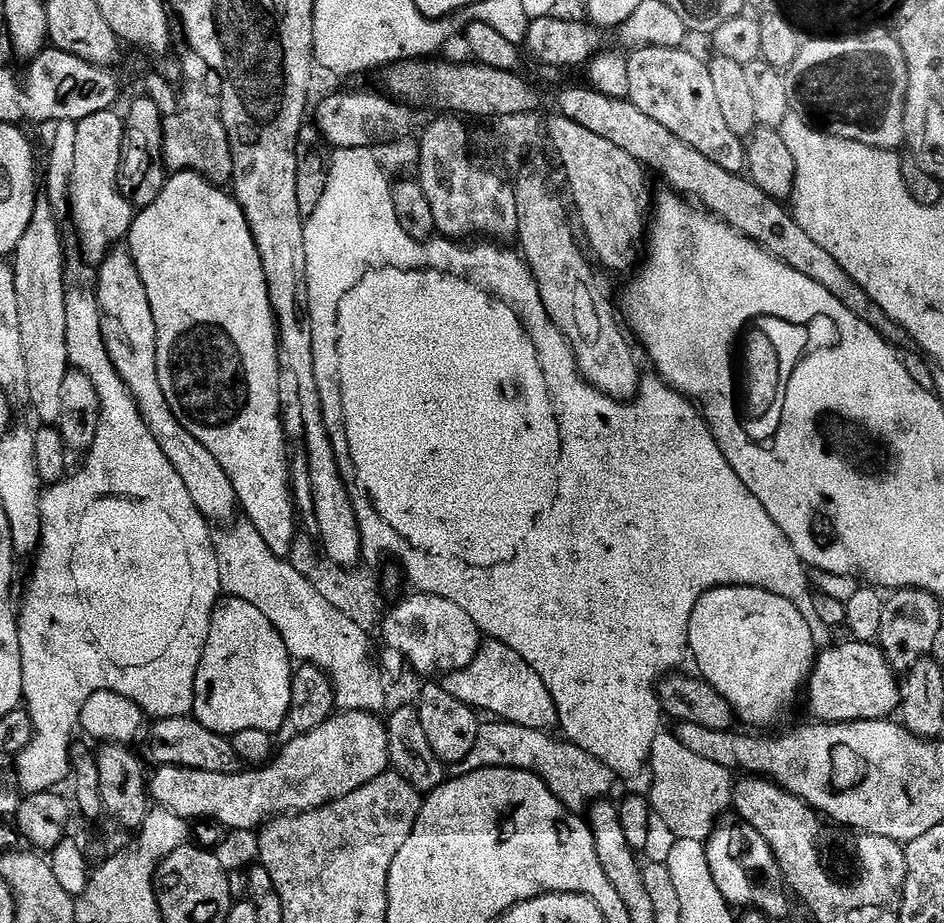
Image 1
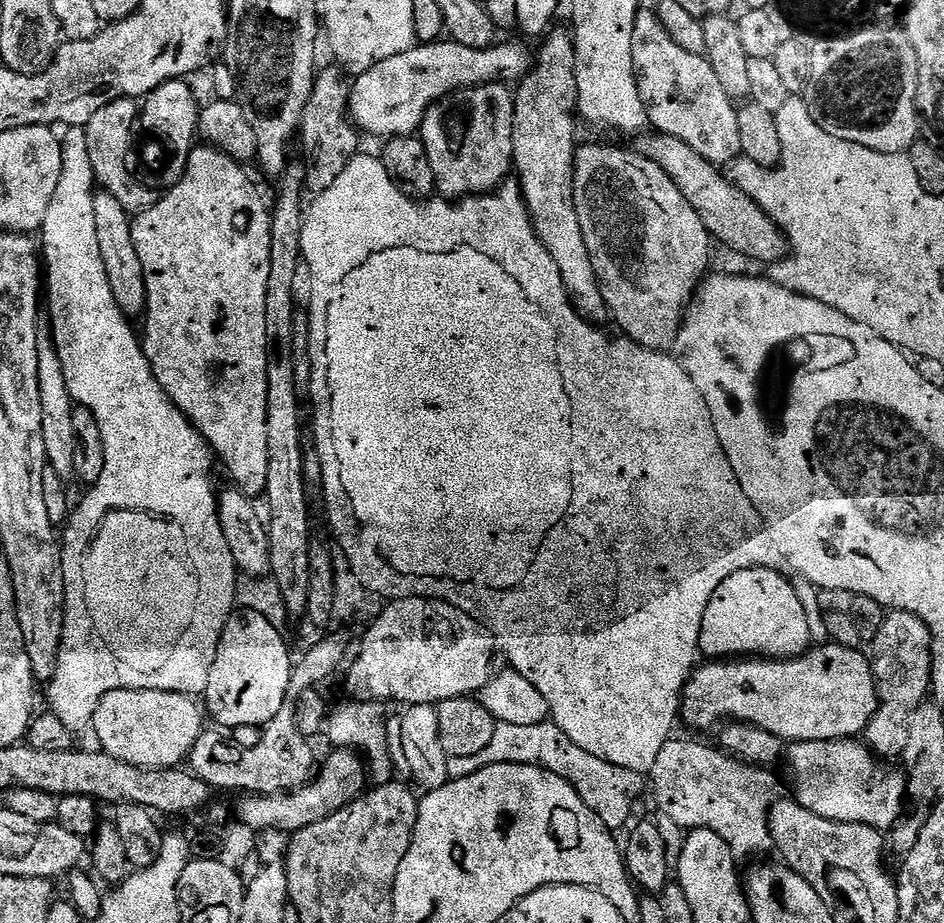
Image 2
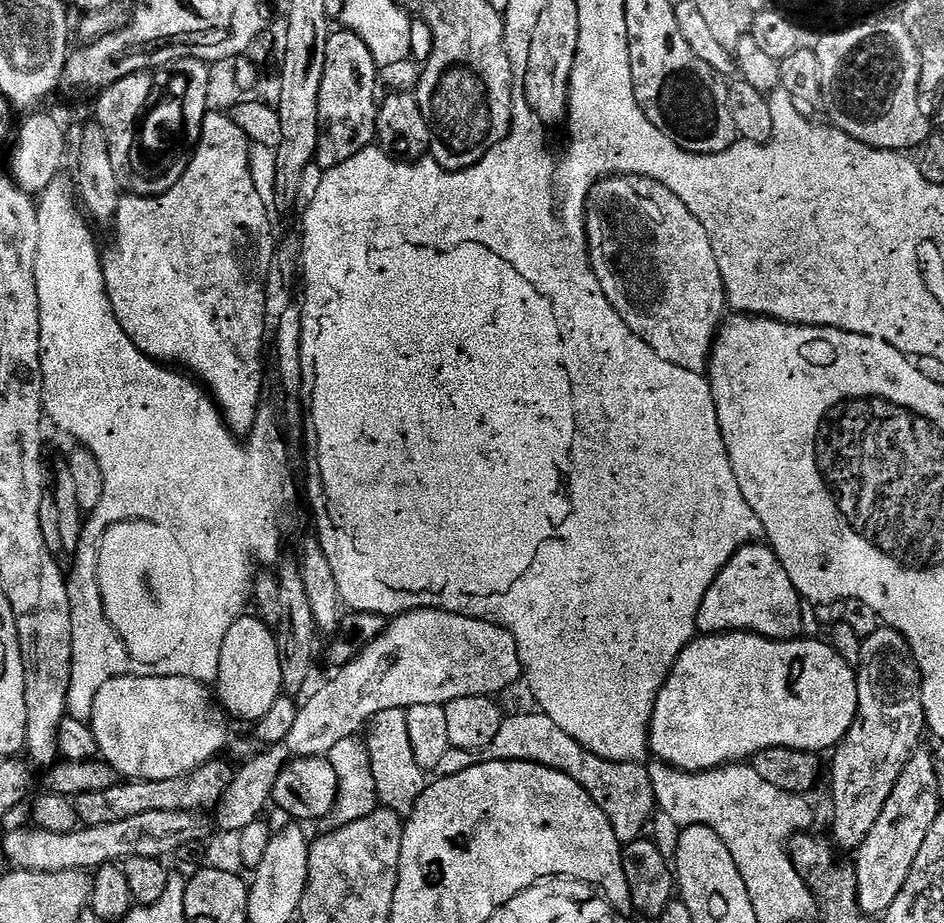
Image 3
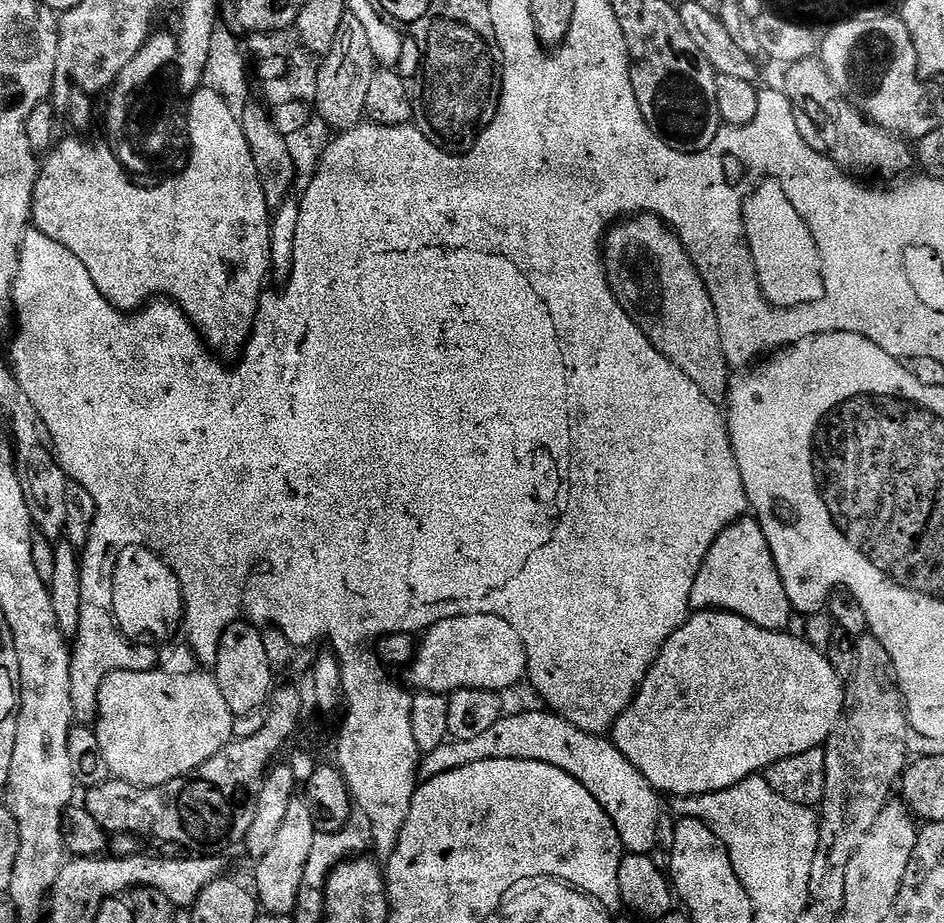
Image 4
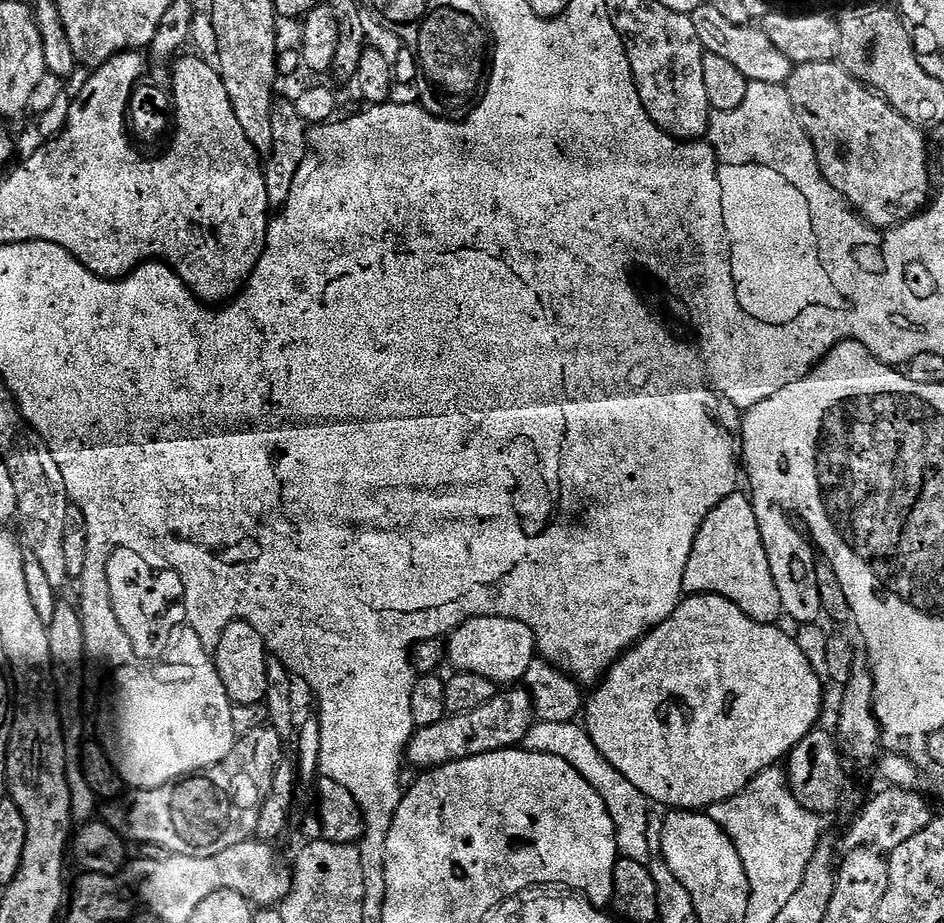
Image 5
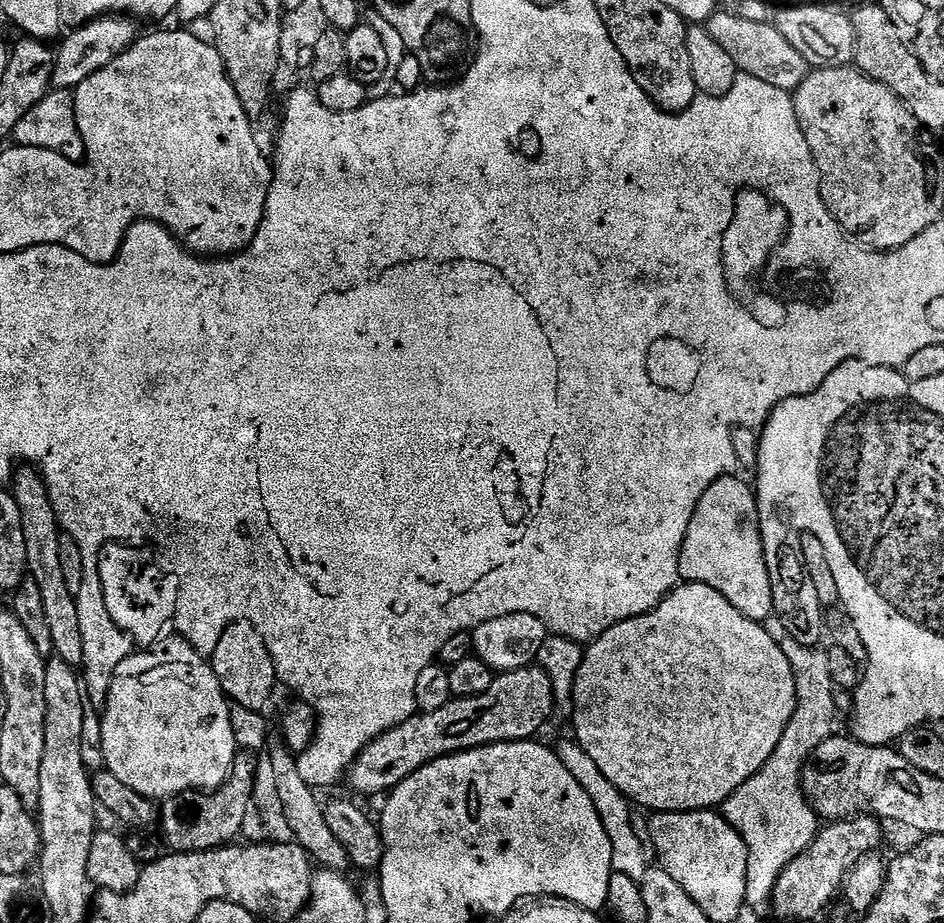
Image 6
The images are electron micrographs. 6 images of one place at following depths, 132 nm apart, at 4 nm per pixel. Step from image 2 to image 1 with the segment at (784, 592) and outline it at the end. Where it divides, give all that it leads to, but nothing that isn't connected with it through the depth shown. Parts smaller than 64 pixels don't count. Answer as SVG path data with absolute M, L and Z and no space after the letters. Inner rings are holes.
M730 586L729 588L715 588L705 594L696 607L695 614L692 616L692 639L690 641L690 652L700 663L698 669L699 675L707 680L709 684L714 686L714 690L718 690L718 694L722 694L730 702L730 706L735 709L737 715L742 719L749 720L752 724L772 724L775 720L780 720L784 716L784 711L795 702L801 699L802 693L805 691L806 685L809 683L813 669L818 661L818 647L816 648L816 636L812 633L813 621L809 619L803 610L798 606L794 606L794 602L790 602L786 598L782 598L778 594L768 592L764 588L751 588L750 586Z

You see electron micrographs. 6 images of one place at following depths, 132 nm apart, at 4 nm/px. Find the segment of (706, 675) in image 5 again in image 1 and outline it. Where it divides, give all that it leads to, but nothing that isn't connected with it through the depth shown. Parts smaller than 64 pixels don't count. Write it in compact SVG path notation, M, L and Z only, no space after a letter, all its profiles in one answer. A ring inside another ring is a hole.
M851 642L852 644L844 644L841 648L828 648L819 653L818 661L815 668L813 669L812 675L810 677L810 685L806 690L806 700L808 696L808 708L813 712L815 719L817 721L826 724L849 724L850 722L858 722L859 720L886 720L889 719L893 714L892 711L899 709L902 704L902 684L896 679L898 679L898 673L891 664L888 663L888 658L884 654L883 647L877 646L876 644L861 644L859 642Z

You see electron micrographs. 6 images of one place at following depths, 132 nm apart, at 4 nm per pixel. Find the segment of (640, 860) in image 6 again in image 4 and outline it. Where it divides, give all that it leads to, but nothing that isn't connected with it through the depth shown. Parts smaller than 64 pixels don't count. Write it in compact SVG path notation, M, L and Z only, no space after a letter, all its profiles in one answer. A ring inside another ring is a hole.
M551 710L543 711L516 712L513 716L505 714L479 738L452 740L423 753L418 769L419 779L438 778L438 774L446 774L483 760L546 762L546 766L558 766L558 770L566 770L566 774L590 790L595 801L602 805L614 822L620 843L627 853L651 855L658 846L656 840L660 822L661 797L656 790L607 735L587 732Z

